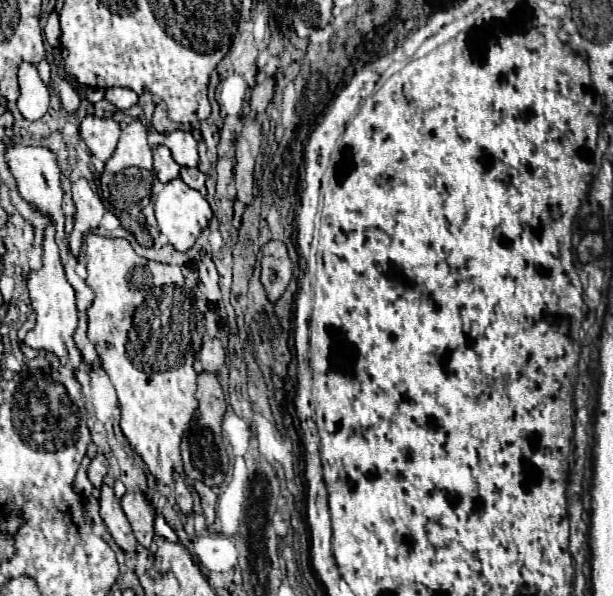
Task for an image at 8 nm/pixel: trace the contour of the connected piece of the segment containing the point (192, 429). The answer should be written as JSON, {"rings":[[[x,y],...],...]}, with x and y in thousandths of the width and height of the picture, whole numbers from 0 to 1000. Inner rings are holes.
{"rings":[[[330,622],[323,629],[320,669],[323,669],[323,686],[320,686],[316,706],[300,727],[297,747],[294,747],[297,780],[303,797],[313,807],[330,807],[343,817],[352,817],[369,804],[369,794],[372,794],[372,763],[369,763],[369,747],[362,733],[362,700],[369,693],[369,673],[365,673],[365,656],[352,636],[352,626]]]}

